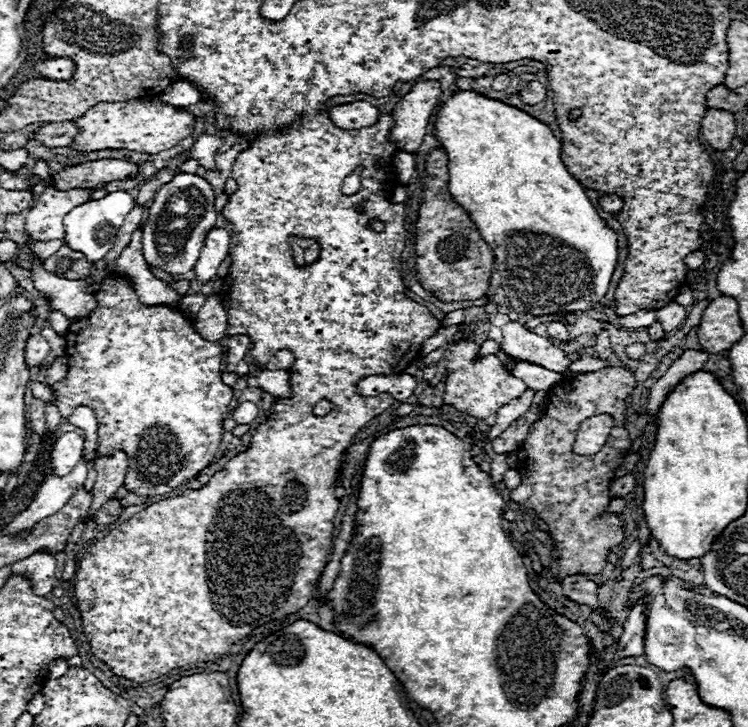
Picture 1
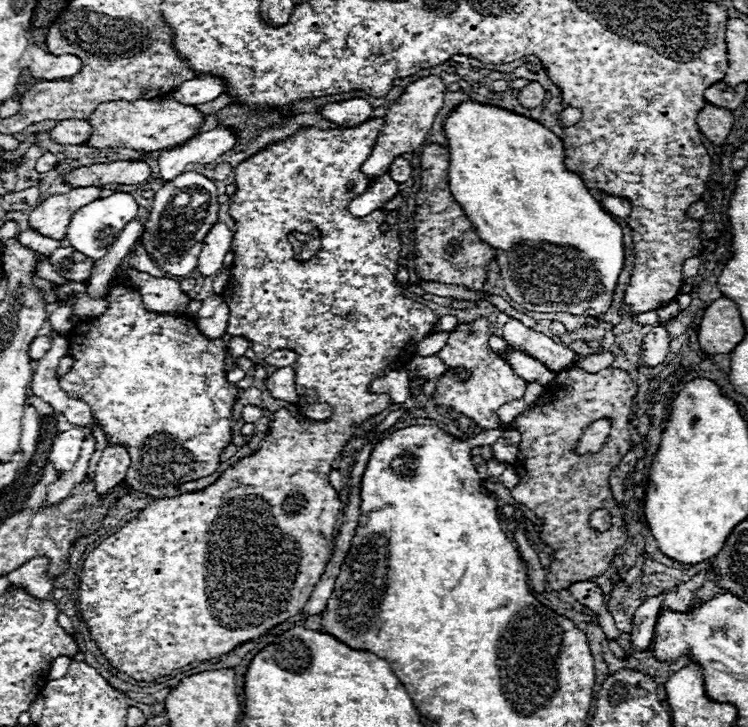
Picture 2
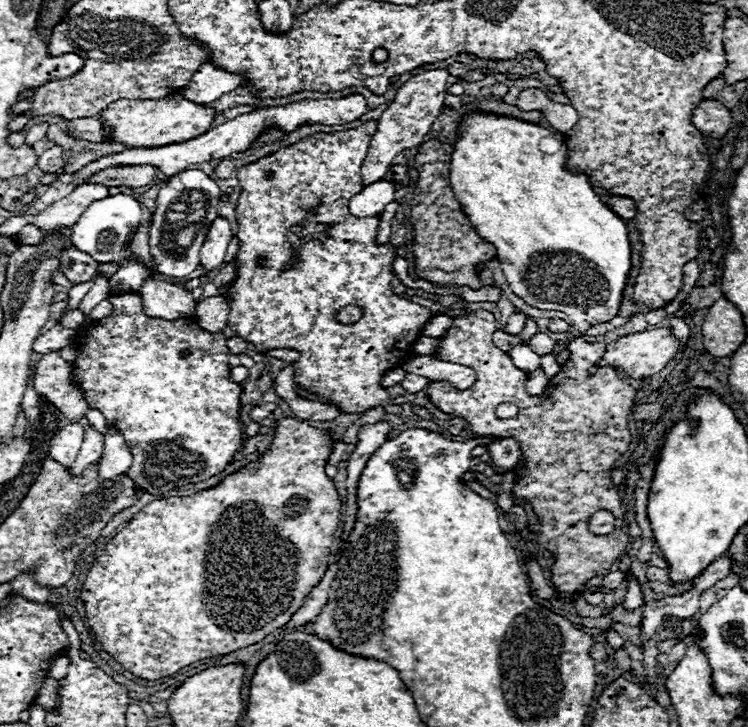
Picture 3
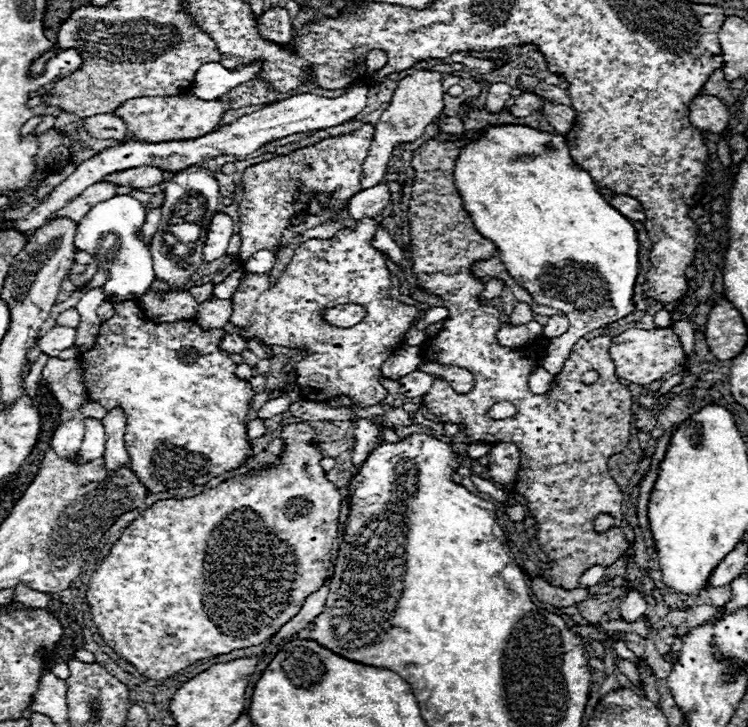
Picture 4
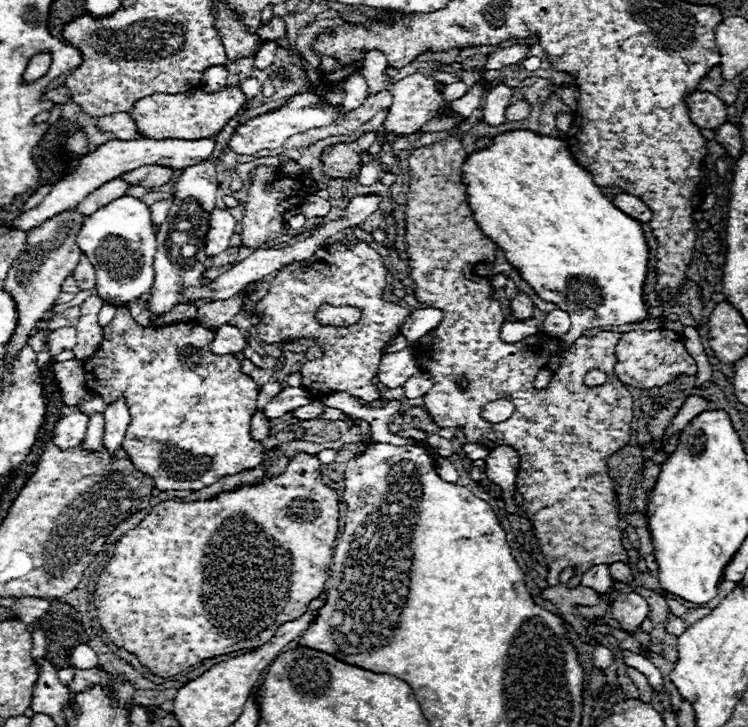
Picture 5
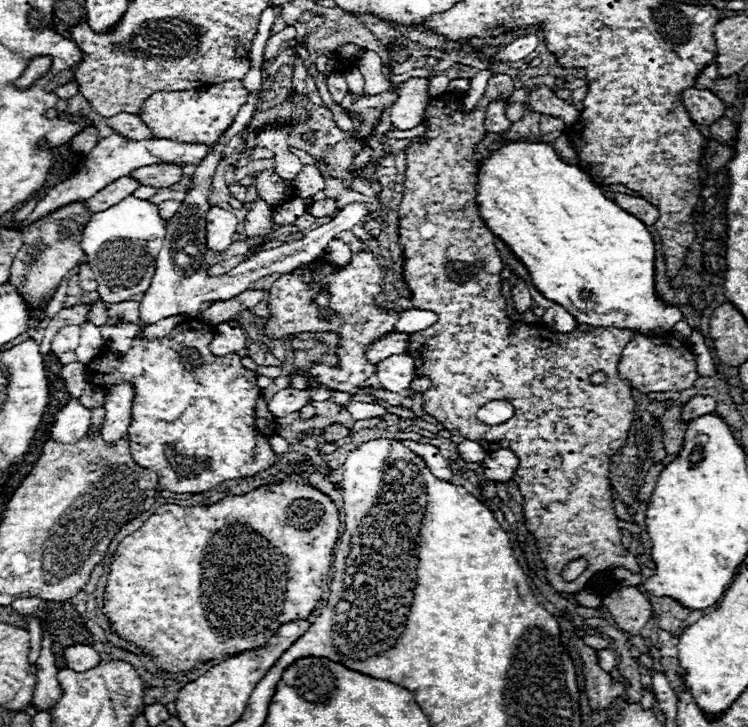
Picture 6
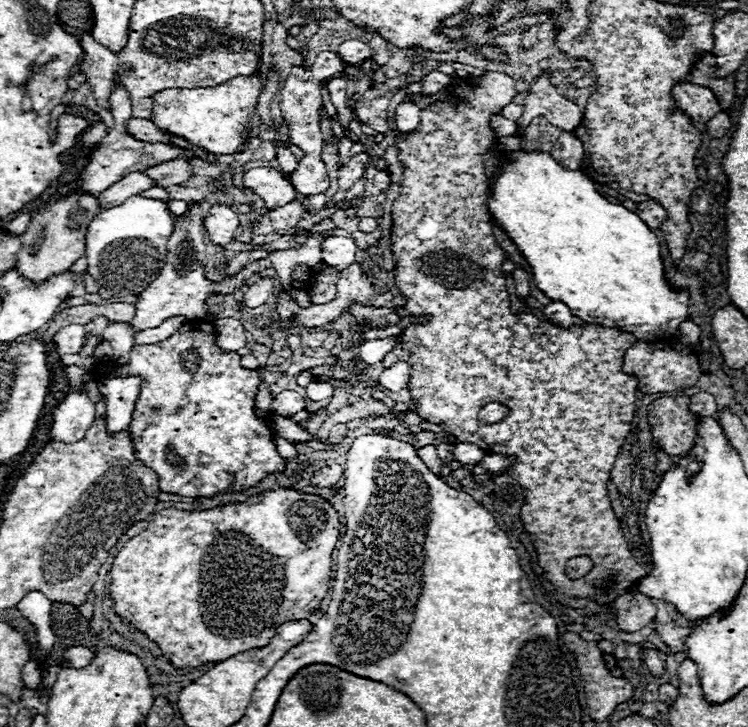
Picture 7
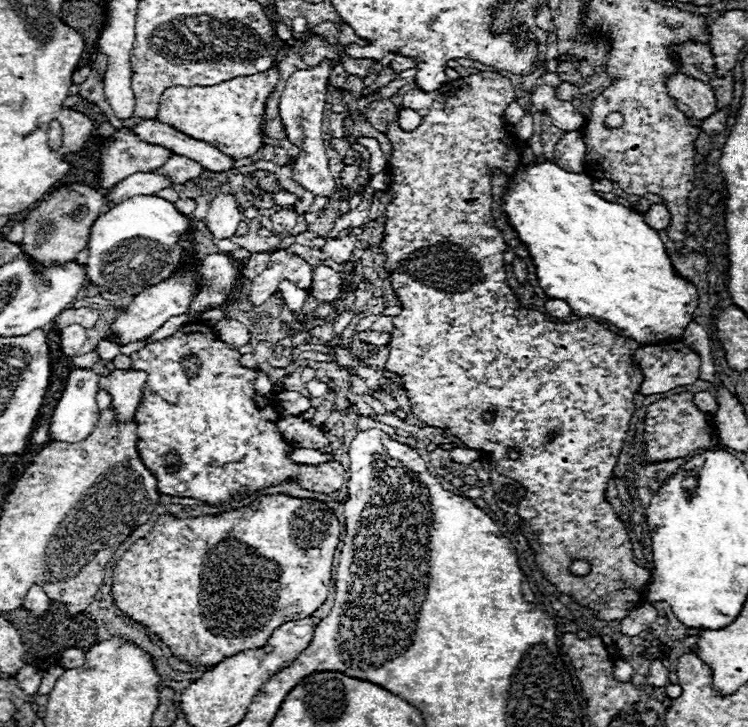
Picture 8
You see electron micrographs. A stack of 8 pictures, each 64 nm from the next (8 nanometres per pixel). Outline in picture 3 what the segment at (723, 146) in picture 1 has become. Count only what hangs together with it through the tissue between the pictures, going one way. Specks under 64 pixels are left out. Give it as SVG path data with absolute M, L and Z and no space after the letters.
M704 98L692 116L694 126L708 138L722 138L732 128L730 110L710 98Z

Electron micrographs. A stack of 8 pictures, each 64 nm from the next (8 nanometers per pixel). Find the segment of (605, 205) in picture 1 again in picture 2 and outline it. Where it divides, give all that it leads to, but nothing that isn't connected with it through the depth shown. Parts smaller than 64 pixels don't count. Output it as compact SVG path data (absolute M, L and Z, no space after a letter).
M606 196L602 202L602 208L612 214L612 216L620 216L626 218L630 212L630 202L626 198L618 198L618 196Z

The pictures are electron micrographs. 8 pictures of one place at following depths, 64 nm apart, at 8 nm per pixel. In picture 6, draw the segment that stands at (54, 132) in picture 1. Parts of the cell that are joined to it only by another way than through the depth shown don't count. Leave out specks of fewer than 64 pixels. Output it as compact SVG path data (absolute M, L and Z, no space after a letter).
M126 112L106 118L106 124L110 128L114 128L116 134L120 134L128 140L150 140L152 138L150 128L138 116L132 116L132 114L126 114Z

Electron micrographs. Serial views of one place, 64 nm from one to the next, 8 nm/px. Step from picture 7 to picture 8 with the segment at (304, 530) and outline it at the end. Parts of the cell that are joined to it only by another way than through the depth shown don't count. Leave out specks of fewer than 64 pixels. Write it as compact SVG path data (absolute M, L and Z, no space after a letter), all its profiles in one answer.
M272 494L272 496L258 496L252 504L236 508L236 510L228 510L222 514L208 514L208 516L196 516L196 518L178 518L172 514L162 514L154 528L150 530L150 534L146 538L136 540L116 562L114 566L114 574L112 574L112 594L116 600L116 606L134 622L146 626L150 630L150 634L154 634L156 638L160 638L170 650L172 654L182 660L188 662L192 666L214 666L220 660L238 654L240 650L252 650L252 648L262 648L268 638L272 636L272 632L282 626L284 622L290 620L300 620L300 618L308 618L312 616L320 604L328 598L332 582L330 582L330 568L332 568L332 558L334 558L334 550L340 542L340 522L334 516L334 512L320 500L312 500L312 498L294 498L290 494Z

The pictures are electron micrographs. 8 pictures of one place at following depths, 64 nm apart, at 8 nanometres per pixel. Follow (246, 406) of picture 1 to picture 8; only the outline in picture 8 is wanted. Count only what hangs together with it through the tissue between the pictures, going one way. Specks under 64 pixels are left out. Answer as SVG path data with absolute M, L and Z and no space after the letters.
M284 390L274 400L276 408L280 408L280 416L298 416L310 408L310 400L294 390Z

